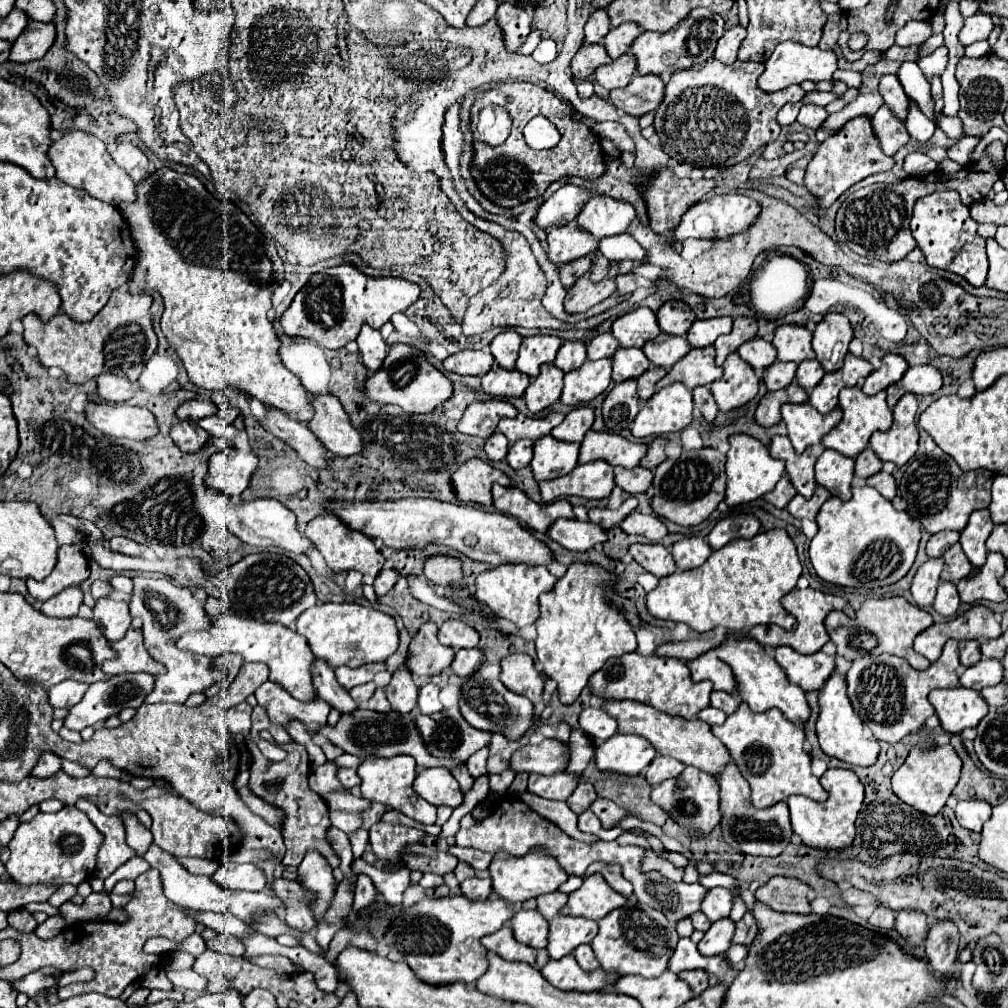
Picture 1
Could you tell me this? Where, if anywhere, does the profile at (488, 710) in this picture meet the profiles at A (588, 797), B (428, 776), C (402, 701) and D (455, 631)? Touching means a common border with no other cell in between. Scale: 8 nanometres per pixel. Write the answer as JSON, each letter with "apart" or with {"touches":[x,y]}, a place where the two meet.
{"A":"apart","B":"apart","C":"apart","D":"apart"}

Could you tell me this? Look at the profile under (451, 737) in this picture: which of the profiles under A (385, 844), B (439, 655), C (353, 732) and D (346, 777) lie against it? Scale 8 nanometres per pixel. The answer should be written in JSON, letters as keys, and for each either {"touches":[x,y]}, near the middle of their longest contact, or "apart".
{"A":"apart","B":"apart","C":{"touches":[425,744]},"D":"apart"}

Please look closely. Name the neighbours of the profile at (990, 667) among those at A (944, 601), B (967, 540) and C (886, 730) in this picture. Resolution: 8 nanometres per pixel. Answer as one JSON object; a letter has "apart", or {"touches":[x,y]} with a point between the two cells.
{"A":"apart","B":"apart","C":{"touches":[958,677]}}

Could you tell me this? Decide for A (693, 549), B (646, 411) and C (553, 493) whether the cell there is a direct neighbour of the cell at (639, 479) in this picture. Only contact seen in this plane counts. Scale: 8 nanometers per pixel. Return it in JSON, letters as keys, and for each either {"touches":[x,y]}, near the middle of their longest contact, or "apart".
{"A":"apart","B":"apart","C":{"touches":[613,477]}}

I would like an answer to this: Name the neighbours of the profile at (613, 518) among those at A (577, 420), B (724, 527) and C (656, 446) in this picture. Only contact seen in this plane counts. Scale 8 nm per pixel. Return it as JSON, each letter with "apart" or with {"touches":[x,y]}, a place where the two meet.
{"A":"apart","B":"apart","C":"apart"}

